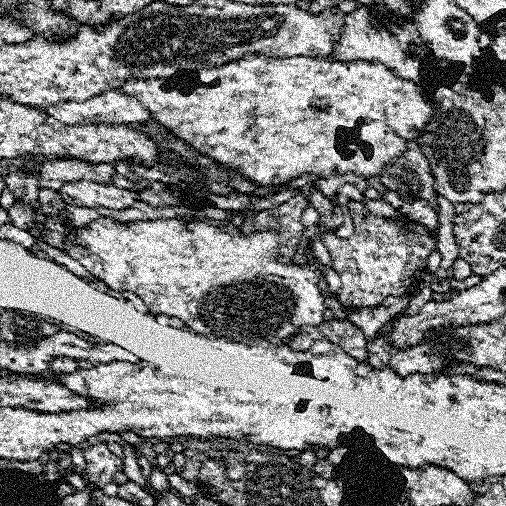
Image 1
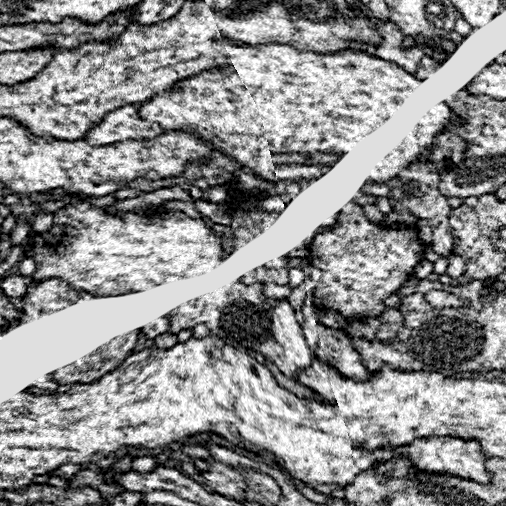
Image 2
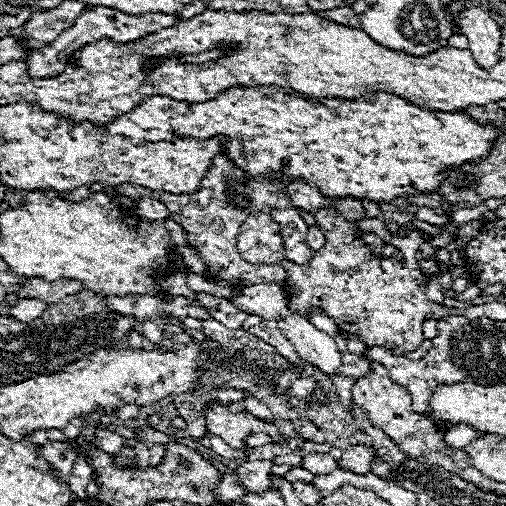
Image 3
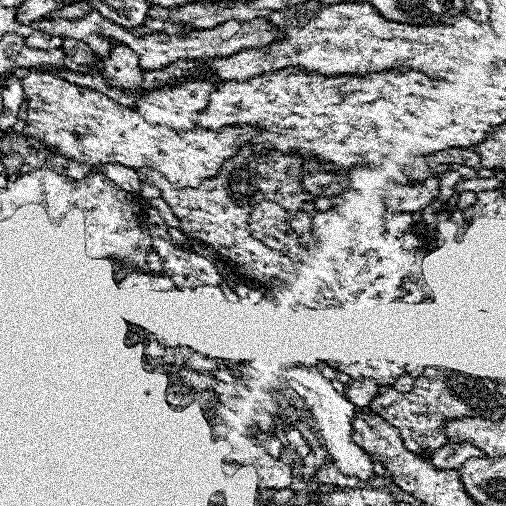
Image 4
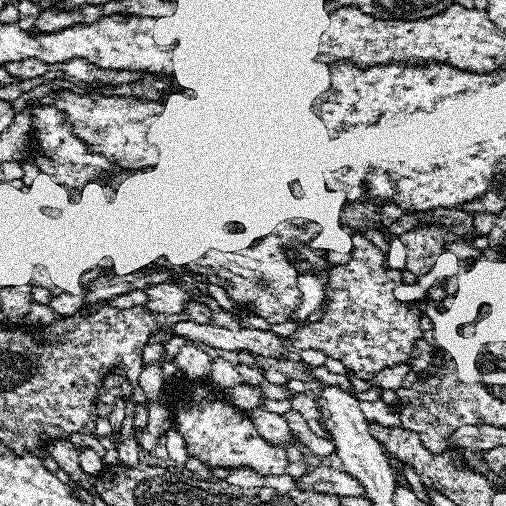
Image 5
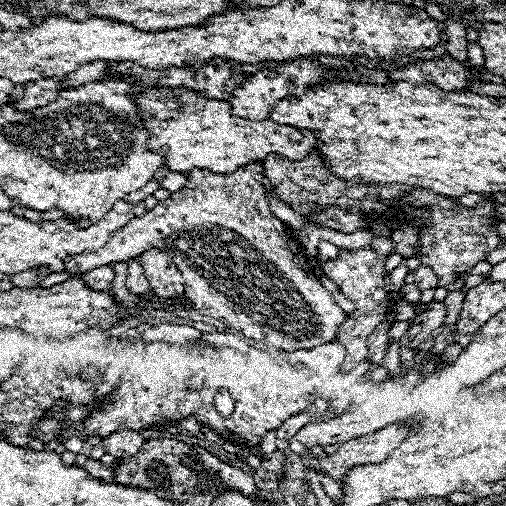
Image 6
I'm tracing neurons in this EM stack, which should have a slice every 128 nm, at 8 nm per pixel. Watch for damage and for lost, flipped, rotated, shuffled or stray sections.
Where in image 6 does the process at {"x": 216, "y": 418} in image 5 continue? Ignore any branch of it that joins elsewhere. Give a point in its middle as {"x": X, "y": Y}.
{"x": 263, "y": 402}

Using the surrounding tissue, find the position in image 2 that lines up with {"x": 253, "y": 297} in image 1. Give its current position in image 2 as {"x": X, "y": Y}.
{"x": 252, "y": 308}

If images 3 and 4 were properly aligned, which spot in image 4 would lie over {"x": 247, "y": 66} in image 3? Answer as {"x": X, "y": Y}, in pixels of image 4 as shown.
{"x": 251, "y": 54}

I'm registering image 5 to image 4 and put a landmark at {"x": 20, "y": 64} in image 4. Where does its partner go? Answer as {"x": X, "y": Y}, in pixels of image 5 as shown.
{"x": 16, "y": 88}

